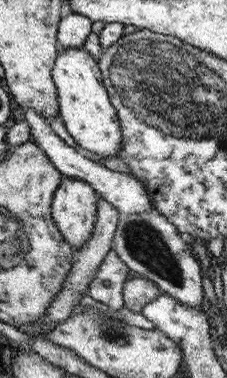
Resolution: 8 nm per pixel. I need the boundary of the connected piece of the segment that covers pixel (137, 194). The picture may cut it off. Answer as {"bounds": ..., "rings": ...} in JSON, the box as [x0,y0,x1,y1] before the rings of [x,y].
{"bounds":[21,108,152,215],"rings":[[[33,108],[24,110],[21,117],[23,121],[28,122],[32,127],[31,141],[33,141],[34,144],[38,144],[40,148],[47,153],[48,158],[53,161],[55,167],[59,168],[60,173],[64,177],[87,182],[94,188],[94,192],[98,194],[99,199],[103,198],[105,202],[113,204],[115,210],[118,210],[121,214],[130,215],[151,209],[152,202],[146,192],[146,187],[141,181],[137,180],[137,178],[109,170],[105,165],[91,160],[84,152],[77,151],[71,148],[71,146],[68,146],[53,132],[46,119]]]}

